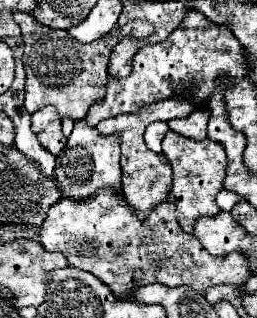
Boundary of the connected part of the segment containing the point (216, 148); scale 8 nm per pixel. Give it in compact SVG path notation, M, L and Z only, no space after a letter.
M174 131L166 133L162 141L162 153L168 157L174 171L172 197L176 199L176 219L186 233L194 233L194 221L198 217L212 217L220 211L214 197L218 191L224 189L222 181L226 171L226 153L216 141L192 141L190 137L182 137Z

